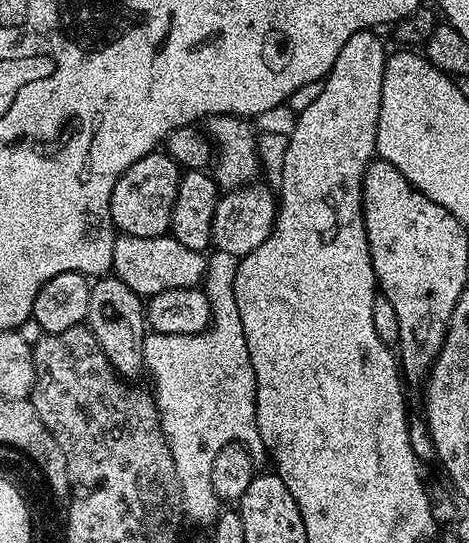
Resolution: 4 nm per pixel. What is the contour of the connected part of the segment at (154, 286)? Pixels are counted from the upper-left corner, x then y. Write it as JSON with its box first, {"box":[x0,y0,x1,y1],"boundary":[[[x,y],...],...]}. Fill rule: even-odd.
{"box":[112,235,208,299],"boundary":[[[171,235],[162,237],[117,236],[114,243],[112,273],[126,287],[135,291],[141,299],[147,299],[164,291],[195,289],[204,281],[208,271],[208,257],[201,250],[182,247]]]}

